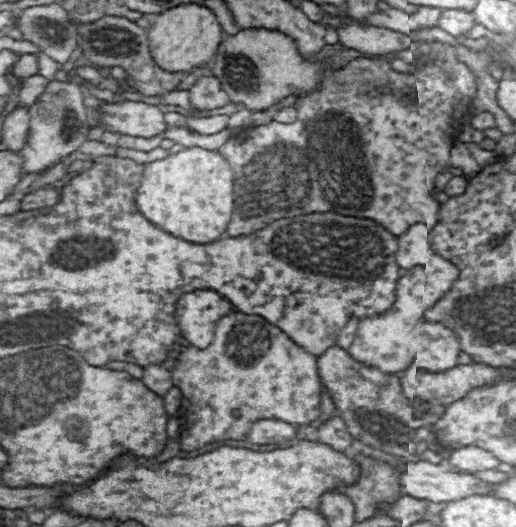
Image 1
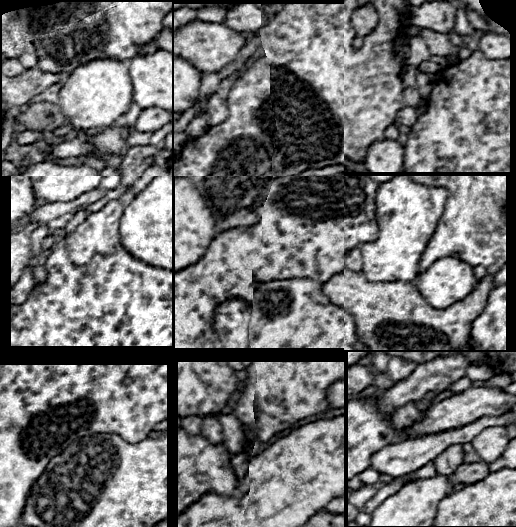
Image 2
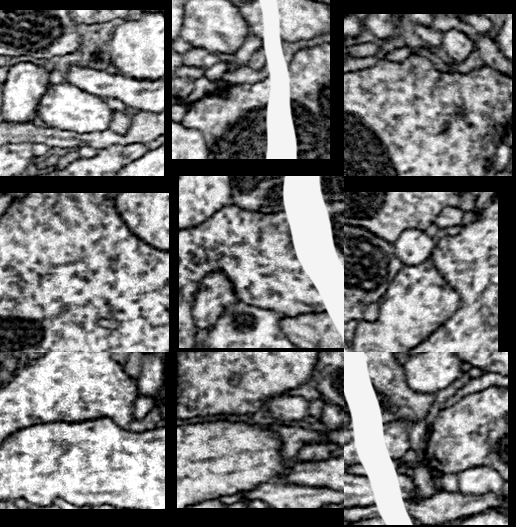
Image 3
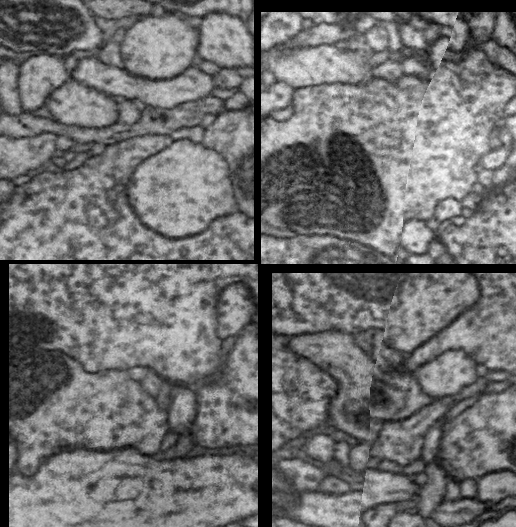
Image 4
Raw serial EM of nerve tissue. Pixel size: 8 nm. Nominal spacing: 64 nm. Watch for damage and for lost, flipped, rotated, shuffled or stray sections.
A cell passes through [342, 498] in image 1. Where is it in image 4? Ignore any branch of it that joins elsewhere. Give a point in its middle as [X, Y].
[333, 485]

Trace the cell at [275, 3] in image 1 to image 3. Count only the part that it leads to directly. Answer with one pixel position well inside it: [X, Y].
[289, 15]

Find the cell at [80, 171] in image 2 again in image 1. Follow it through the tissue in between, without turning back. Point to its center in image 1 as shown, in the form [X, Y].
[130, 118]

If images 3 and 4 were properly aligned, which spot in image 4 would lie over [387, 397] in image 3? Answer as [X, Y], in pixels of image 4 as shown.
[399, 400]

